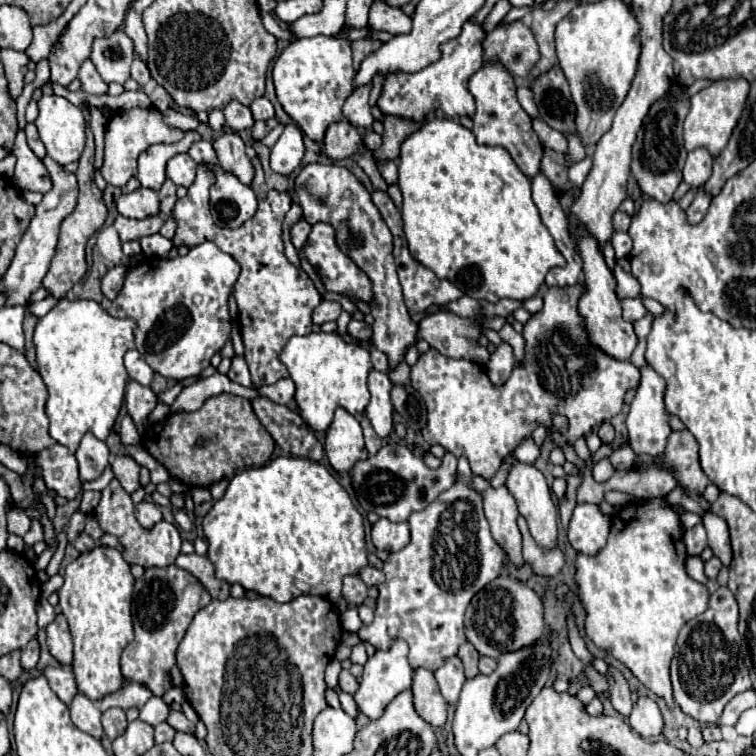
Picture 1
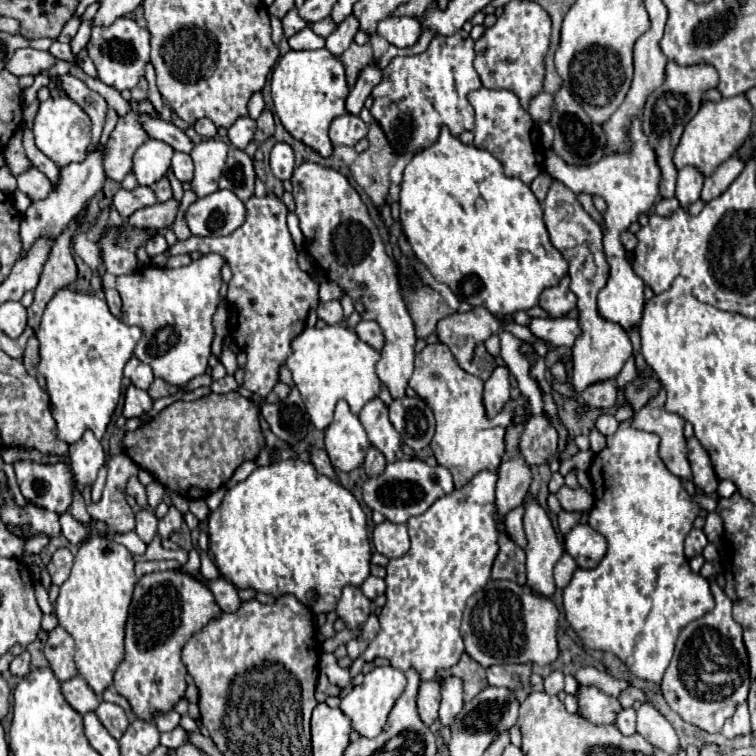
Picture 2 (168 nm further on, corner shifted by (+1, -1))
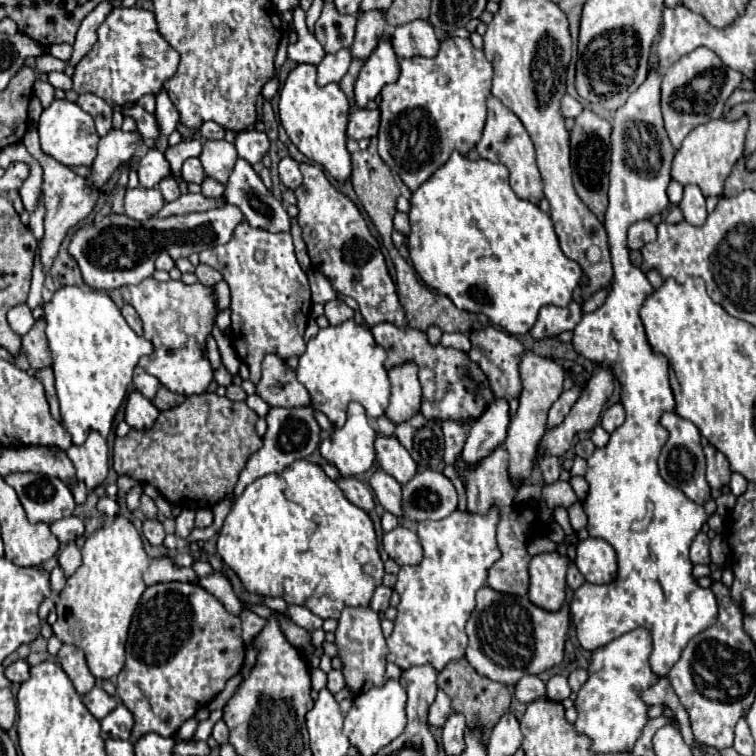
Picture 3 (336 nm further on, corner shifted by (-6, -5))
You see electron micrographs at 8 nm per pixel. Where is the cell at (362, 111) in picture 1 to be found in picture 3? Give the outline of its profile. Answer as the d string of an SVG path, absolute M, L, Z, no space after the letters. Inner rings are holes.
M383 36L379 46L365 60L365 66L361 68L359 78L355 82L355 104L357 104L357 108L365 108L367 102L375 100L375 96L381 92L381 88L385 84L395 82L397 76L399 76L397 56L393 52L389 38Z

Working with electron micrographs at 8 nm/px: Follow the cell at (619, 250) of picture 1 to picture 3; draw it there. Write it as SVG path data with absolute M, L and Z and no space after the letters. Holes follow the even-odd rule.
M641 220L629 228L627 246L629 250L641 250L647 242L653 242L655 238L657 238L657 228L649 220Z

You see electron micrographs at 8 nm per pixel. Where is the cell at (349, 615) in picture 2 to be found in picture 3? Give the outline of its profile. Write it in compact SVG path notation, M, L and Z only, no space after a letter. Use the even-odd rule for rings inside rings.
M351 606L341 612L339 626L335 630L335 644L339 648L339 656L343 660L343 674L347 680L347 686L361 694L371 686L381 686L385 682L385 656L387 656L387 644L381 634L381 620L379 614L373 612L369 606Z

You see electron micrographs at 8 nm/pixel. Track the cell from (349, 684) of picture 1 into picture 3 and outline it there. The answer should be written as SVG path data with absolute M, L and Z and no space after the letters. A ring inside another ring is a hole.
M331 670L329 674L329 680L327 680L327 690L331 692L331 694L337 694L339 690L343 690L347 684L345 684L345 676L343 676L343 672L341 670Z

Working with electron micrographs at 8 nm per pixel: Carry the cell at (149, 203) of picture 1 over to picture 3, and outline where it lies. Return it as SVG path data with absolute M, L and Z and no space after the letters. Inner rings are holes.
M135 188L125 192L125 214L133 220L149 220L153 218L161 208L165 200L157 188Z

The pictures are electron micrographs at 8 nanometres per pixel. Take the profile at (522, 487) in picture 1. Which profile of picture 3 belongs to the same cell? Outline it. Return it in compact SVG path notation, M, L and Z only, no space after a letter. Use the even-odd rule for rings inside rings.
M541 552L529 562L529 600L543 610L559 610L565 602L565 572L569 556L553 552Z

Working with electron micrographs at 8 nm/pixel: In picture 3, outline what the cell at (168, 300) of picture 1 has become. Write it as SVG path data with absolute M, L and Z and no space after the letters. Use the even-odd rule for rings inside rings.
M147 278L137 286L123 286L121 296L137 310L143 322L143 334L155 348L153 354L139 360L139 366L153 374L171 392L185 396L203 394L213 382L213 368L207 360L205 346L217 316L215 288L199 282L183 284L181 280L157 282L155 278Z

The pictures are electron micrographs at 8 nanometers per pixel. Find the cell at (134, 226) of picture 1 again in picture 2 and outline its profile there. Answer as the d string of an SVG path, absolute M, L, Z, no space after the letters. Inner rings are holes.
M170 198L166 202L158 202L154 206L146 206L138 212L134 212L126 224L132 224L134 228L156 228L162 230L170 226L178 214L180 202L176 198Z

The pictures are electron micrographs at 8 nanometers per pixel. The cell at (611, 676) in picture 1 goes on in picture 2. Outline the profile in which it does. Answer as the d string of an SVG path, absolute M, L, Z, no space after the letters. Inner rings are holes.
M624 708L616 718L616 726L624 736L632 736L636 732L636 712L634 708Z

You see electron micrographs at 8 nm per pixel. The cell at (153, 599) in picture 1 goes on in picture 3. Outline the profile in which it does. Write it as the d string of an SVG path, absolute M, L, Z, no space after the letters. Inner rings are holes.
M161 582L143 592L131 620L125 652L127 662L117 676L117 694L135 718L135 738L149 732L173 736L185 720L193 718L199 708L205 708L211 698L225 688L229 678L239 674L245 662L245 642L241 640L239 616L229 614L225 606L205 588L189 582Z

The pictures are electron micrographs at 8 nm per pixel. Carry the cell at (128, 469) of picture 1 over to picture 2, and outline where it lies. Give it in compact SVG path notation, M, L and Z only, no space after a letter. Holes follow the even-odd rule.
M132 476L132 480L128 482L128 486L126 486L126 494L128 494L128 496L134 496L140 508L146 508L146 506L148 506L148 500L146 500L146 488L138 482L136 476Z

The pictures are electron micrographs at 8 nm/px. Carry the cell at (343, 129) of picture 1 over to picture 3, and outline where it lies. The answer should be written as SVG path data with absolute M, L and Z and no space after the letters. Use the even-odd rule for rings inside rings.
M361 108L351 110L347 138L351 140L373 138L377 136L377 128L379 128L379 110L361 110Z

